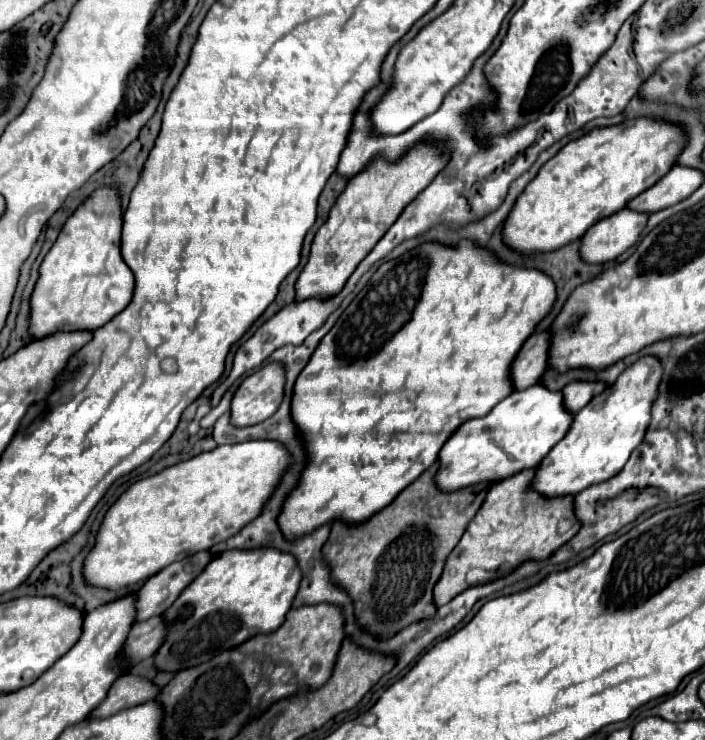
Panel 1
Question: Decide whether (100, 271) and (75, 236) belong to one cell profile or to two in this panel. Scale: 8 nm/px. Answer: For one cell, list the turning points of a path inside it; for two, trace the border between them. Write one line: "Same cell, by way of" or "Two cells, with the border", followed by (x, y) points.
Same cell, by way of (88, 268)

